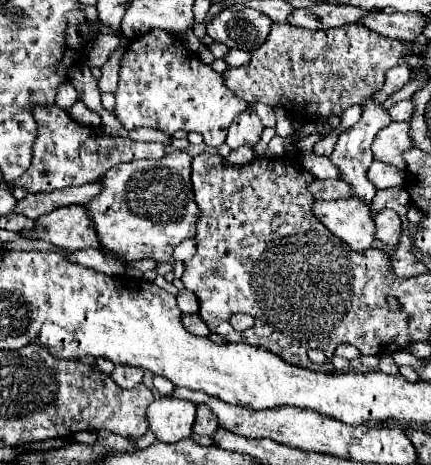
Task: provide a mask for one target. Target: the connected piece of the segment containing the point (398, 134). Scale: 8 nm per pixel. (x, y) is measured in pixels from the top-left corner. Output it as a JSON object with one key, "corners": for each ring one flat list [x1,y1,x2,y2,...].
{"corners":[[391,122,387,128,379,130,379,134,373,140,373,156,381,162,387,162,391,166,397,166,399,170,405,170,405,162,401,154,409,148,413,148,413,140,409,136,411,124,409,122]]}

